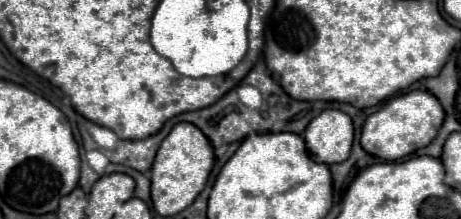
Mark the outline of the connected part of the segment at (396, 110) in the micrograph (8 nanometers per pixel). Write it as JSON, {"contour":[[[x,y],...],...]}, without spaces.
{"contour":[[[411,90],[407,94],[395,96],[389,102],[383,104],[383,108],[375,114],[371,114],[361,132],[361,146],[371,156],[383,158],[383,160],[401,160],[409,154],[413,154],[417,148],[423,148],[433,142],[437,136],[441,124],[445,120],[445,110],[441,108],[439,100],[425,90]]]}

